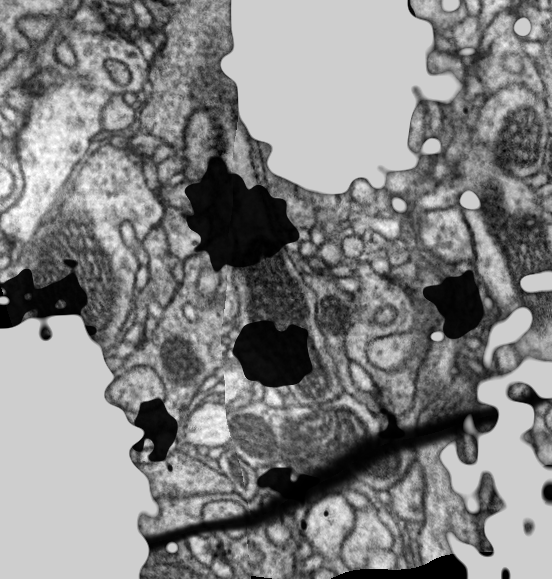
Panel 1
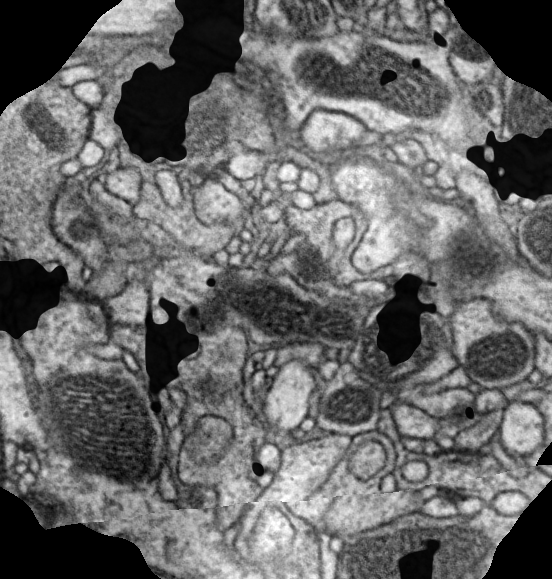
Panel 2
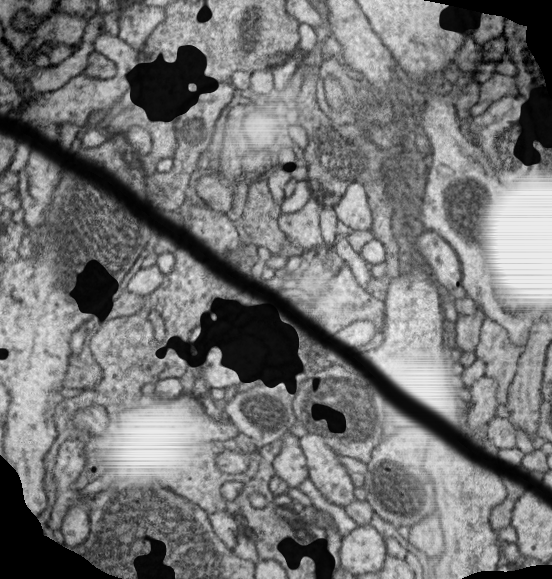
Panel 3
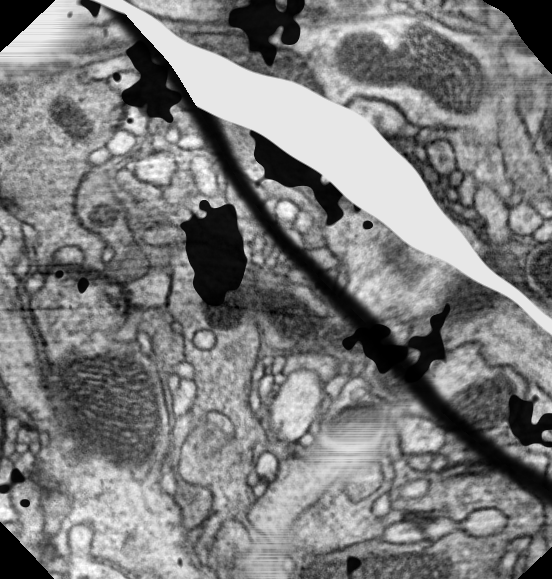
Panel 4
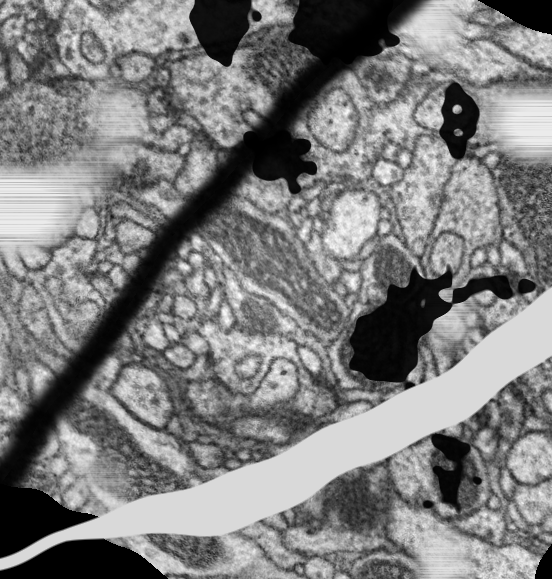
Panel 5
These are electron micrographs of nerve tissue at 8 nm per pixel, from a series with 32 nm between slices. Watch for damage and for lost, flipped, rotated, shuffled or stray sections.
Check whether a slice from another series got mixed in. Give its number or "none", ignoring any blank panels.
none

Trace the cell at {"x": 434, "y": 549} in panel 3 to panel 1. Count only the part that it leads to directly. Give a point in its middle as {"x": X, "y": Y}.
{"x": 407, "y": 499}

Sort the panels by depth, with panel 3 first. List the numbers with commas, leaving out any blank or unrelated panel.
3, 4, 2, 5, 1

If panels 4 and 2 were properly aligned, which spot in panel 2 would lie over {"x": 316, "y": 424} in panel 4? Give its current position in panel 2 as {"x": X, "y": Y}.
{"x": 315, "y": 408}

